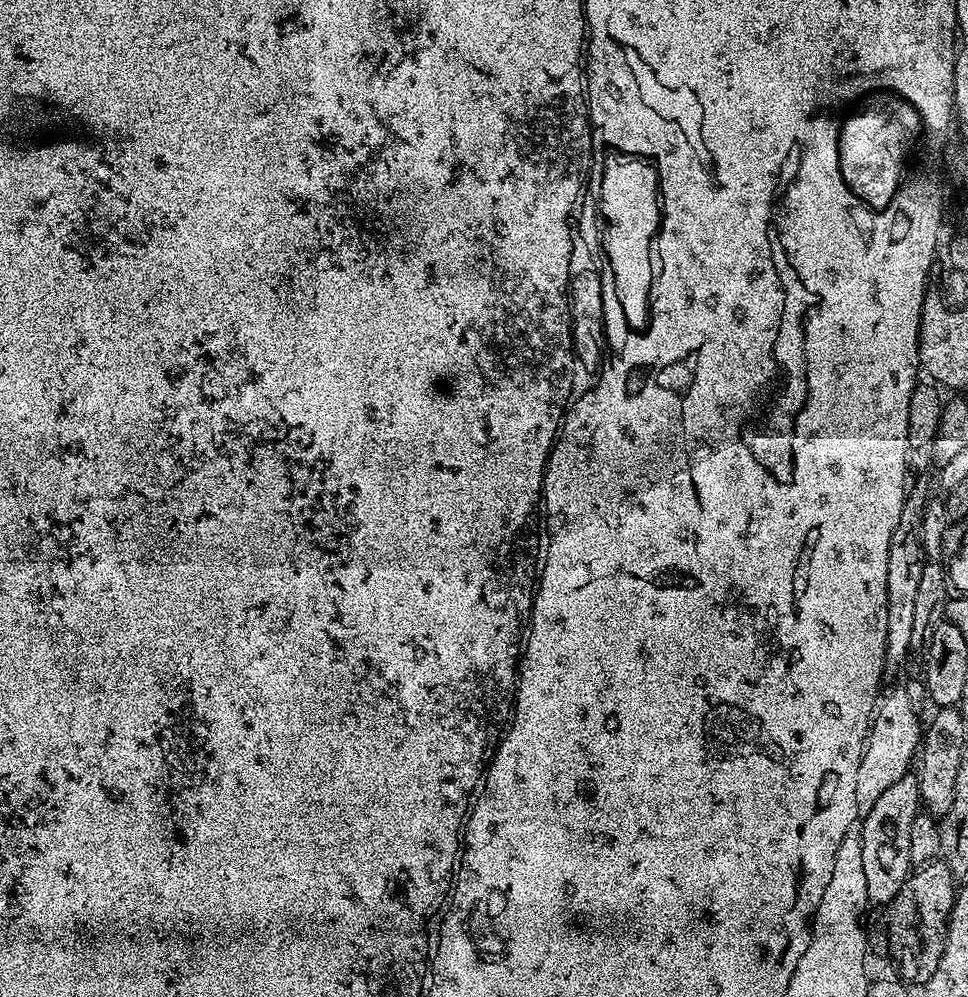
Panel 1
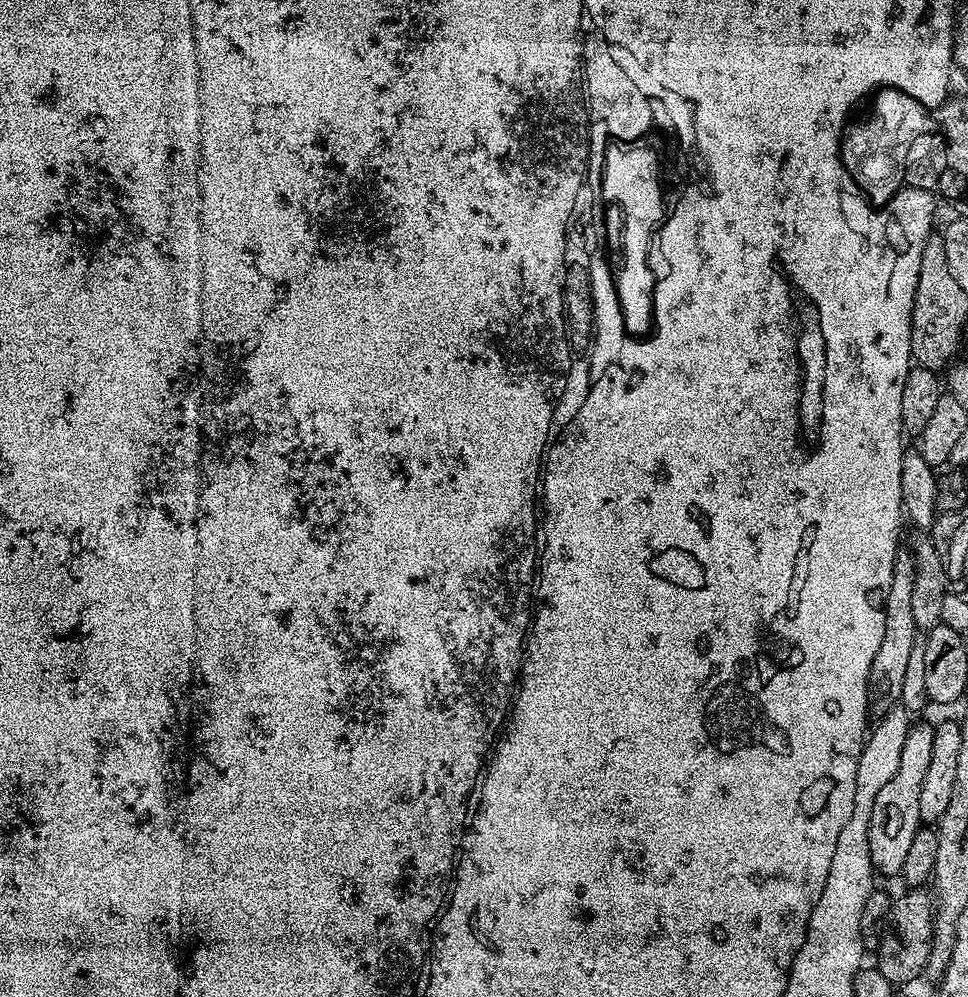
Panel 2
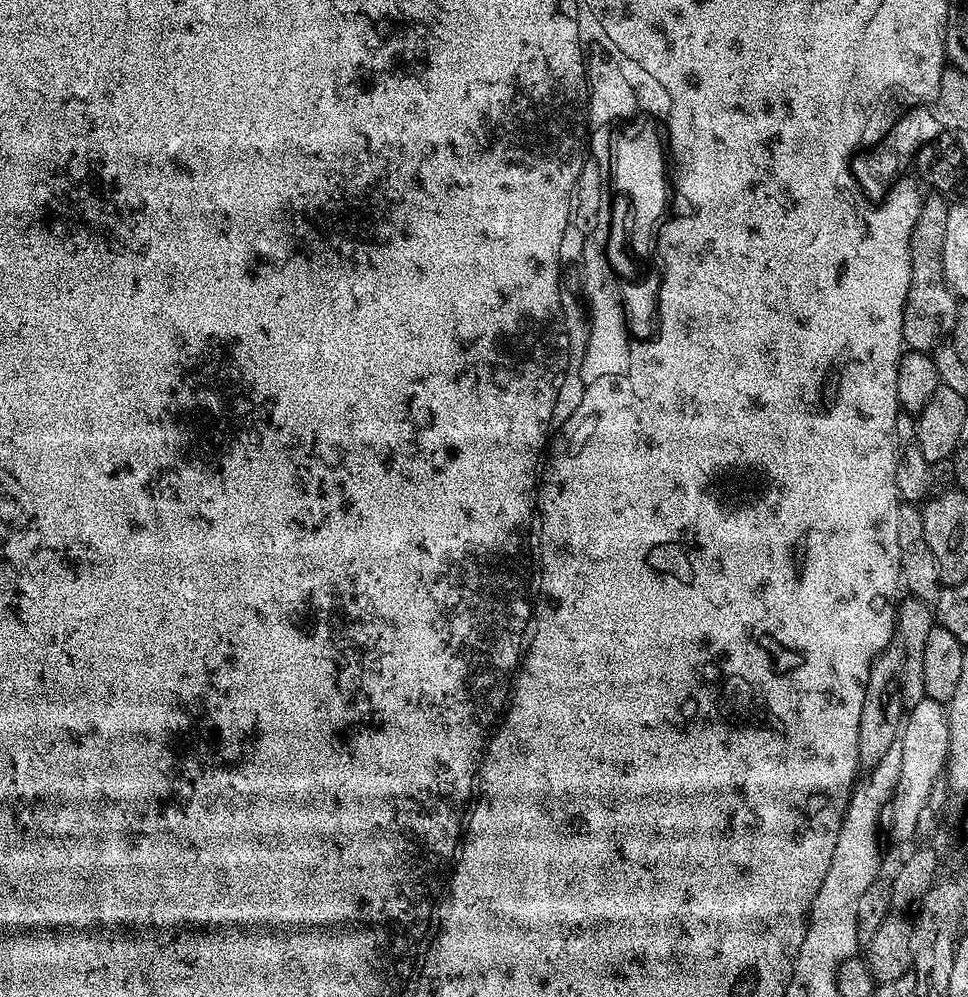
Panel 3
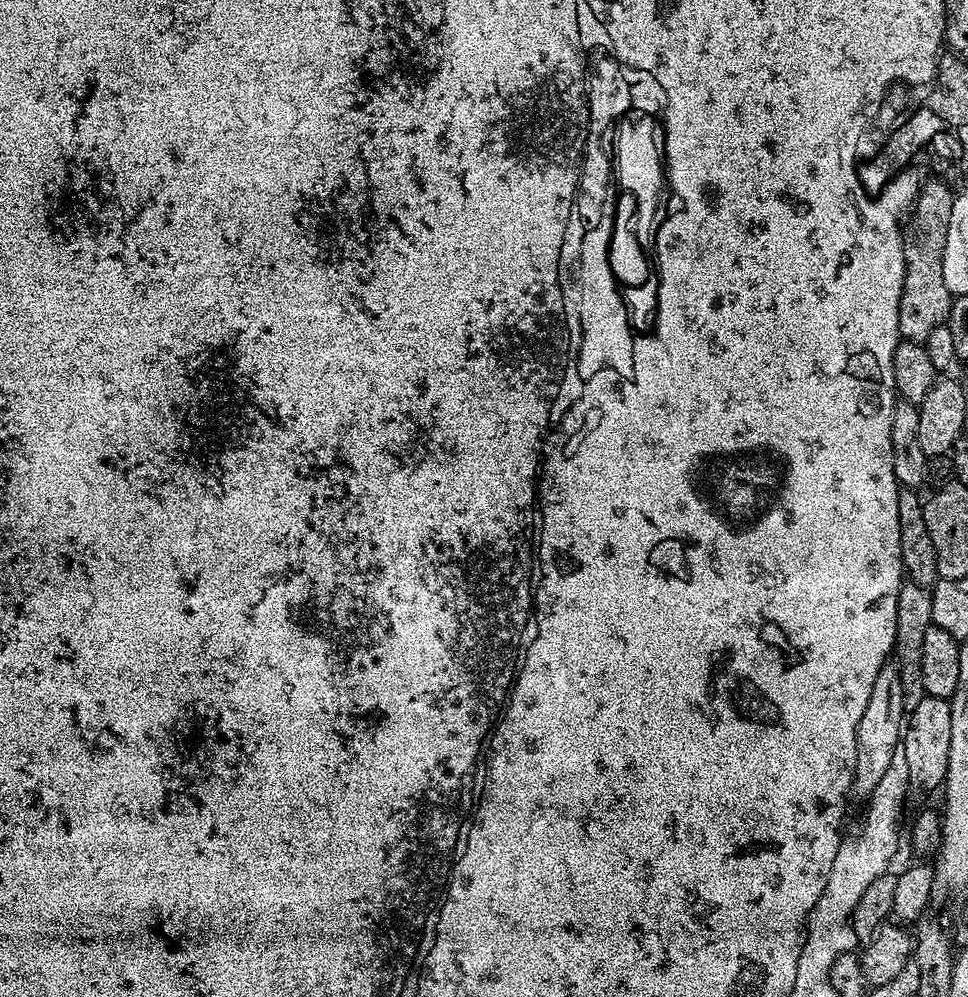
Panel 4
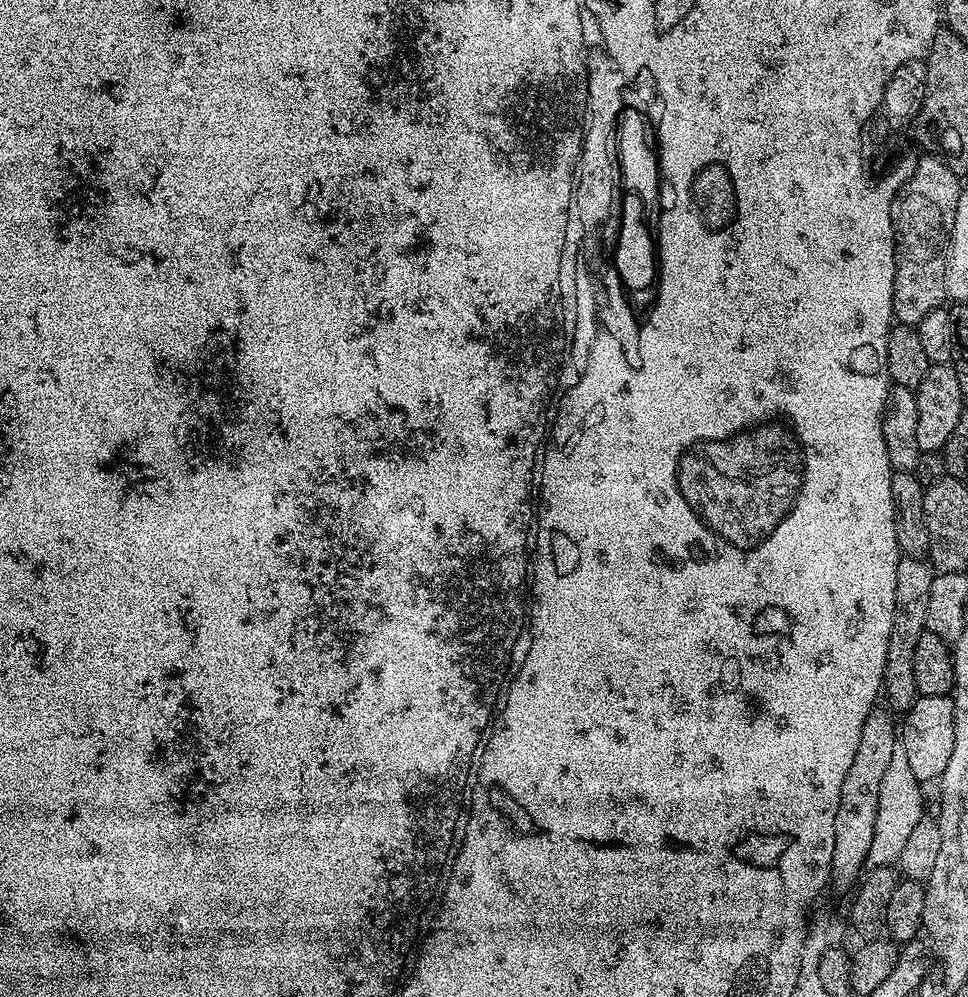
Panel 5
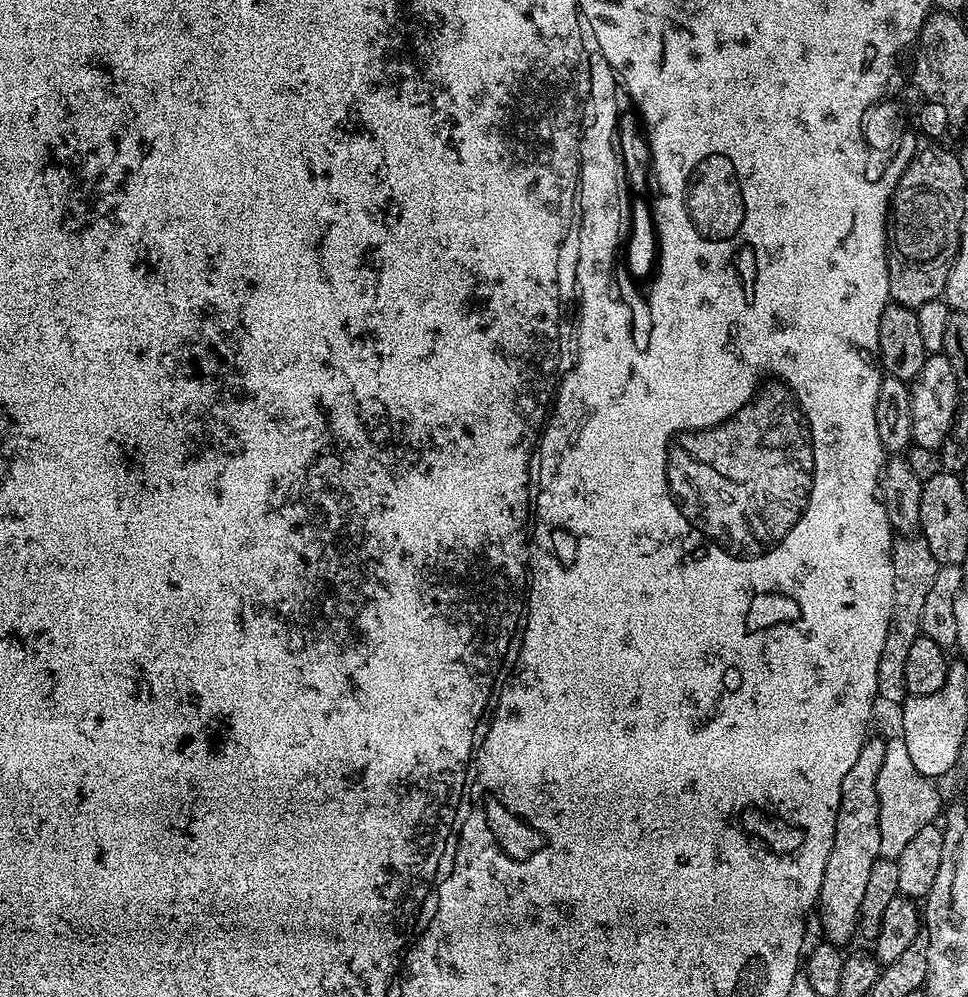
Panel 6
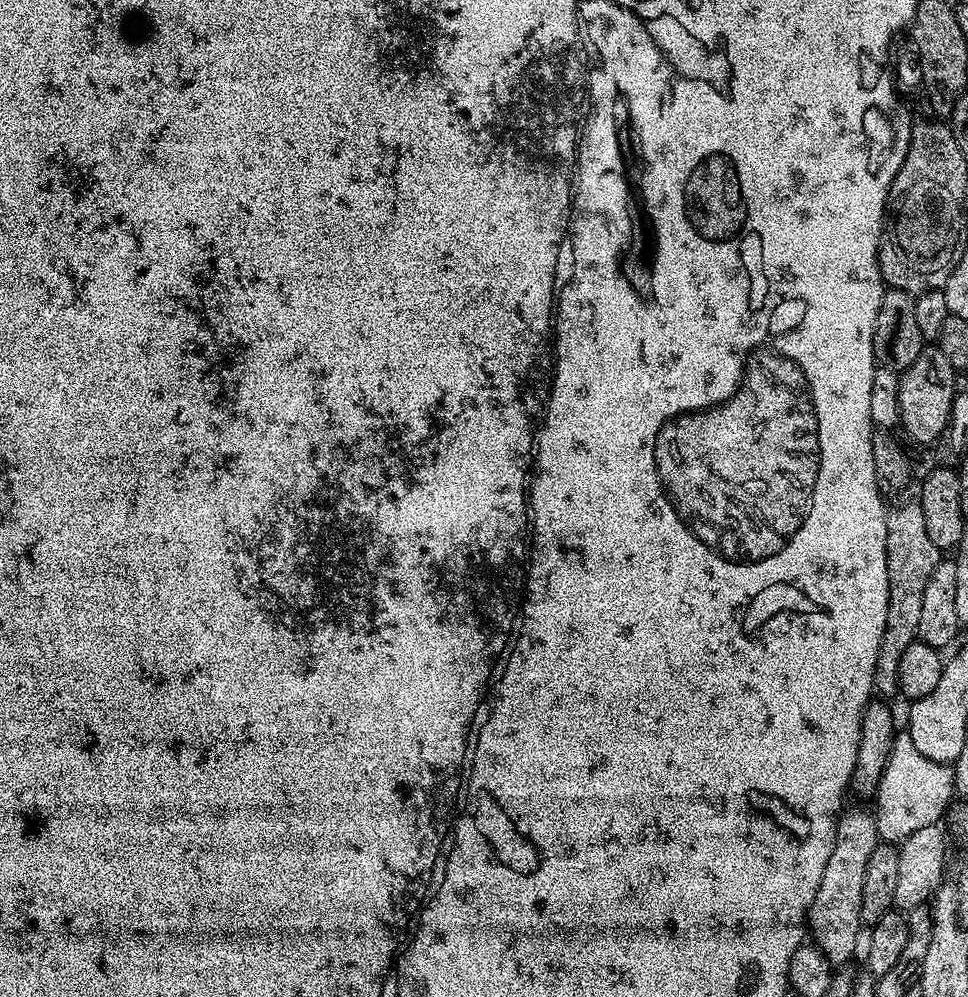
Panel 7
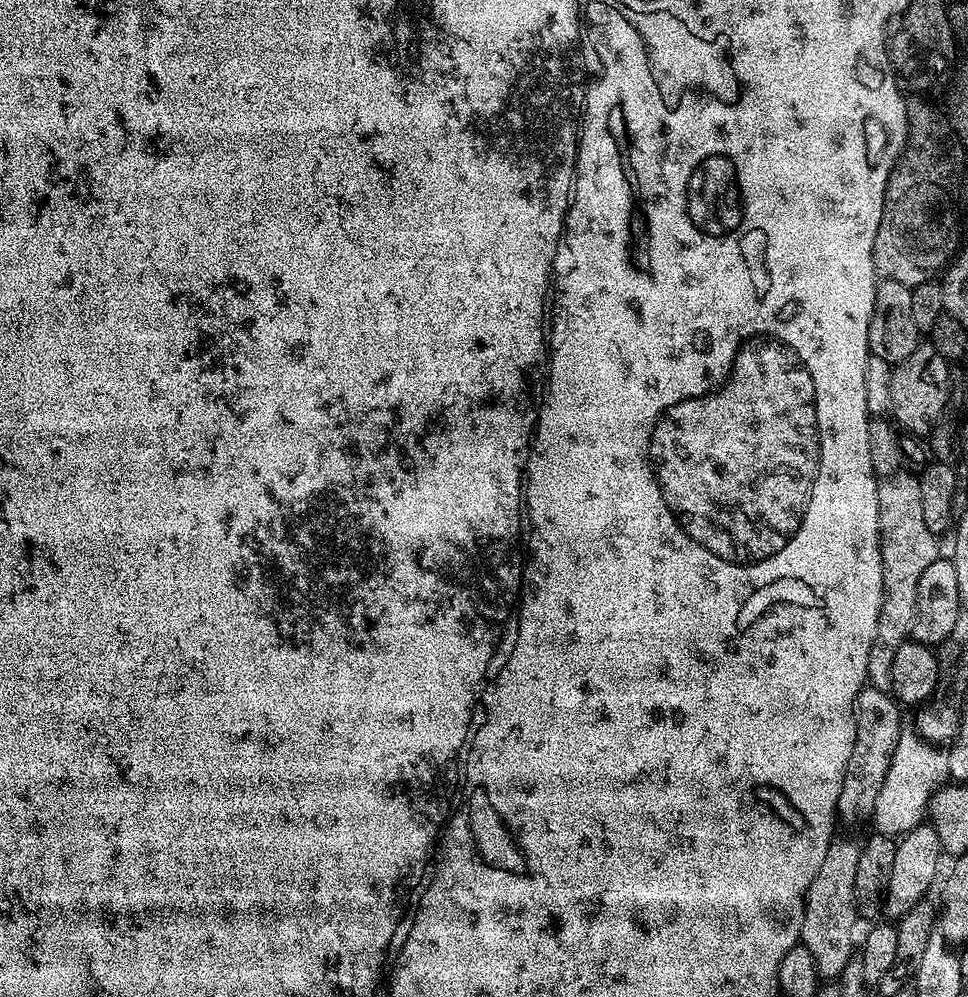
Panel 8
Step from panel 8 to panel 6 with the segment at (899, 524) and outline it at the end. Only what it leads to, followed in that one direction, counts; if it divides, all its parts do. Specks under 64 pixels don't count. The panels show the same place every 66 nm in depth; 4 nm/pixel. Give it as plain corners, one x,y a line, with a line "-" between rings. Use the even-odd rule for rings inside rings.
916,536
897,539
892,546
894,566
894,606
892,621
886,634
886,646
882,646
882,658
878,658
878,686
876,695
881,701
899,706
903,704
906,690
906,658
910,646
922,635
922,605
926,603
926,593
930,590
941,564
930,554
928,543

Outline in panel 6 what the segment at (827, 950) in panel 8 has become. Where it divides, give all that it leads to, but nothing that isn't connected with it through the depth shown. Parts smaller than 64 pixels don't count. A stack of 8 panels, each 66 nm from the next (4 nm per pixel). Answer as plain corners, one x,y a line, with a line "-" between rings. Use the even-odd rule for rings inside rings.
883,739
865,740
862,750
858,753
858,759
854,766
842,778
842,790
840,791
840,805
838,806
838,818
834,826
834,846
830,846
830,858
826,858
826,874
822,874
822,890
818,901
818,913
820,912
820,928
824,931
823,939
827,943
844,946
844,943
858,932
860,922
860,907
862,906
862,893
866,890
866,881
870,879
870,869
874,862
881,859
880,847
882,846
882,834
878,830
878,774
882,771
882,761
886,758
886,743

